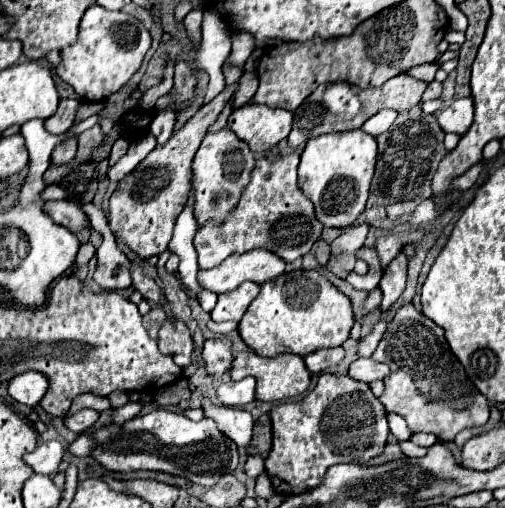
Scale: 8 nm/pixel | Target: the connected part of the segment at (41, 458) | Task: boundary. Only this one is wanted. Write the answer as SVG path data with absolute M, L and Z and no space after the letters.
M52 440L52 442L44 442L34 452L26 454L24 462L38 474L56 474L62 456L64 456L64 446Z

